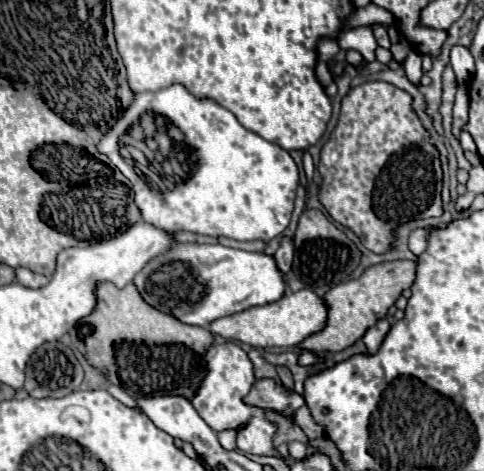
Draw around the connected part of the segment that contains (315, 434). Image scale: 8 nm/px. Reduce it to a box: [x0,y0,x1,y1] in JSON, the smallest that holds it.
[294,406,326,440]

